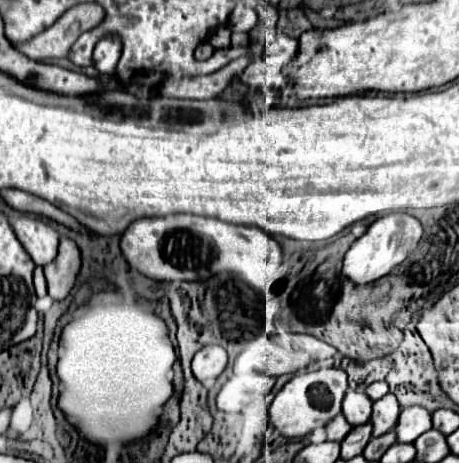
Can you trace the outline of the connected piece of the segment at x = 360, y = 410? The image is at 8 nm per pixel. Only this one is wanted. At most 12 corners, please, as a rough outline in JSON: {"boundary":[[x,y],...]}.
{"boundary":[[348,391],[342,413],[350,425],[364,425],[372,401],[364,393]]}

